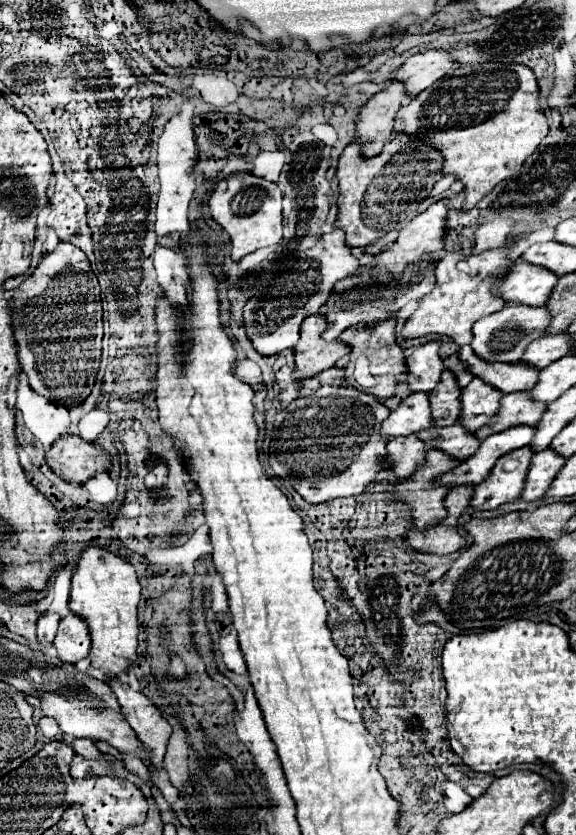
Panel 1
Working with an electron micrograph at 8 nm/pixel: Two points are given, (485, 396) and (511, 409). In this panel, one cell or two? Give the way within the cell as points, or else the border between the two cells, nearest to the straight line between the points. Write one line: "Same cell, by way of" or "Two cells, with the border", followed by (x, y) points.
Two cells, with the border (475, 434), (480, 428), (483, 428), (483, 425), (486, 425), (495, 416), (495, 413), (498, 413), (499, 405), (501, 404), (504, 395)

